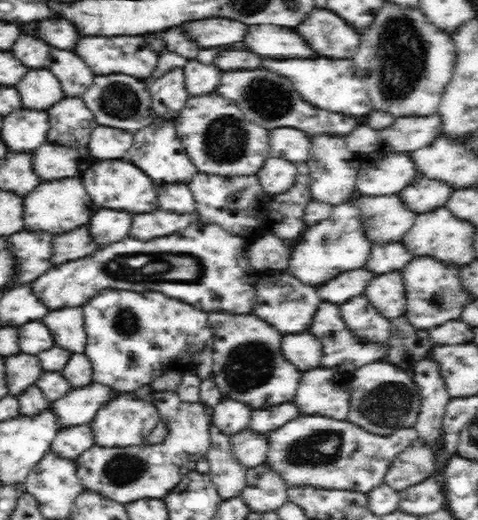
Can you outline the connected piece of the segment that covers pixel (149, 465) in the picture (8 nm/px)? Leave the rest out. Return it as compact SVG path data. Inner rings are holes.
M176 391L157 392L154 395L154 404L158 407L160 419L168 425L168 434L163 443L143 443L129 447L103 447L95 444L76 458L78 476L81 478L84 489L102 493L105 497L121 504L139 502L141 499L163 499L184 475L196 470L196 463L206 455L211 440L209 439L209 418L205 414L203 403L190 404L181 401Z

